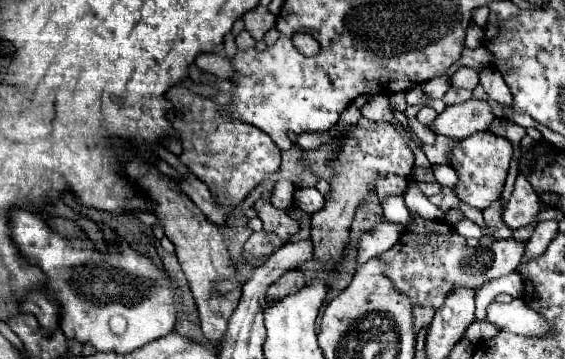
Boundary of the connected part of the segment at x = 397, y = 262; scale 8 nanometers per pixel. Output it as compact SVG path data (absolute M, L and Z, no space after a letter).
M411 212L411 222L401 232L397 244L379 254L385 262L383 274L413 304L413 330L429 328L433 314L443 306L445 298L457 288L479 290L483 284L517 270L525 254L525 244L515 240L495 240L489 246L469 248L465 238L443 220L425 220Z

